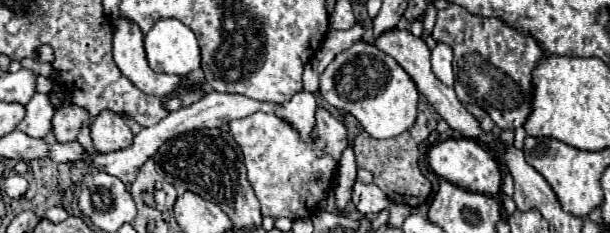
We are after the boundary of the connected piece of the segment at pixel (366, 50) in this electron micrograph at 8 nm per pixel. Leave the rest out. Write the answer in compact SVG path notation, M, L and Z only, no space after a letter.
M357 41L339 53L321 75L321 95L337 109L351 113L363 129L375 139L387 139L403 133L415 123L419 89L405 69L373 43Z

